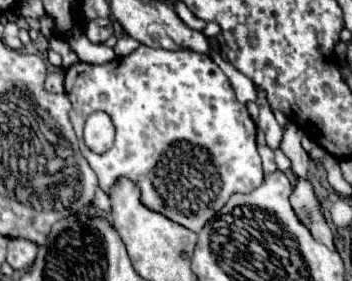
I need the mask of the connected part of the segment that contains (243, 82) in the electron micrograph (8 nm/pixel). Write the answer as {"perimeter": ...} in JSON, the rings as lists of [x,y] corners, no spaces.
{"perimeter":[[[213,49],[210,51],[210,57],[215,63],[218,63],[218,67],[220,67],[220,69],[224,71],[224,75],[230,79],[230,83],[232,83],[232,87],[234,87],[234,91],[236,91],[236,99],[238,99],[240,103],[256,101],[254,83],[252,83],[246,75],[242,75],[238,69],[234,69],[228,61],[224,61],[220,54]]]}

